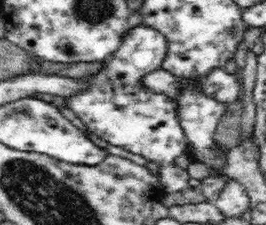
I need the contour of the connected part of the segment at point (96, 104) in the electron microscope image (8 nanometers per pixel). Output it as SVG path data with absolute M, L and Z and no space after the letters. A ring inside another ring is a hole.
M142 24L134 27L132 32L124 37L123 45L104 61L104 69L98 74L87 76L79 81L87 83L87 89L72 98L64 98L66 107L70 108L84 124L88 131L107 141L108 145L121 147L122 149L141 155L148 162L155 162L160 167L160 184L168 193L183 191L190 181L190 176L185 169L175 165L175 159L183 154L188 154L188 144L183 127L178 119L178 106L167 96L156 95L148 88L142 86L142 77L148 73L160 69L160 65L169 53L169 41L156 28L146 27Z

